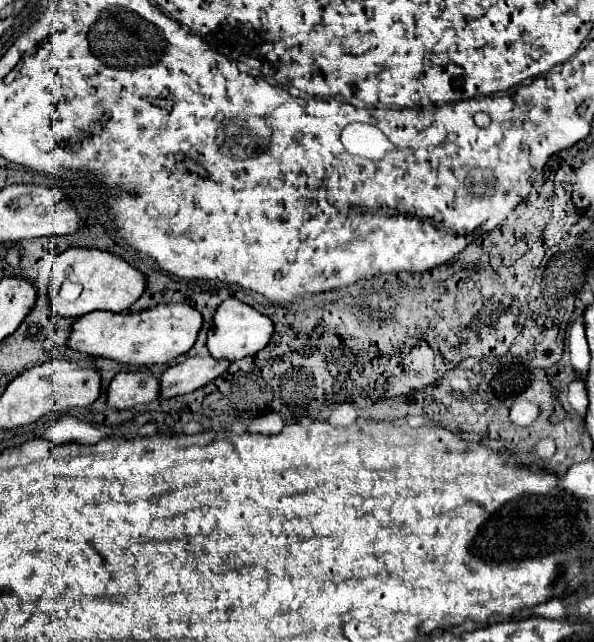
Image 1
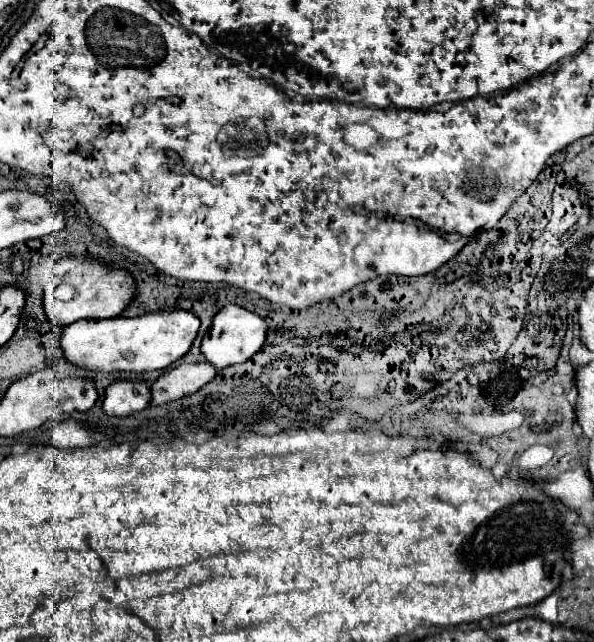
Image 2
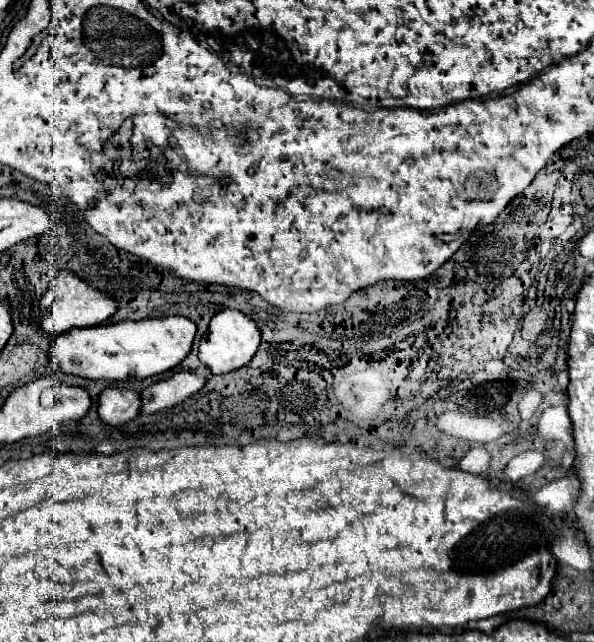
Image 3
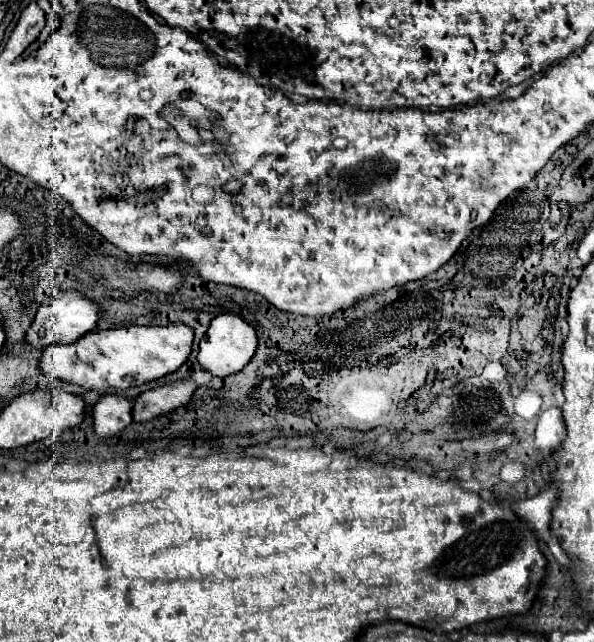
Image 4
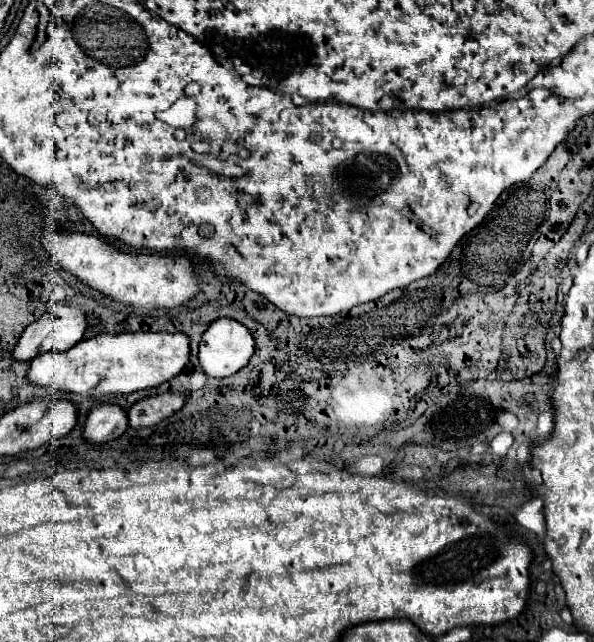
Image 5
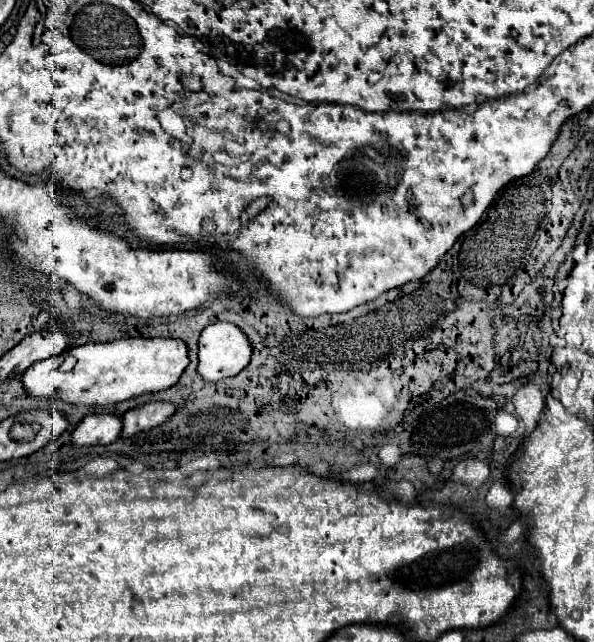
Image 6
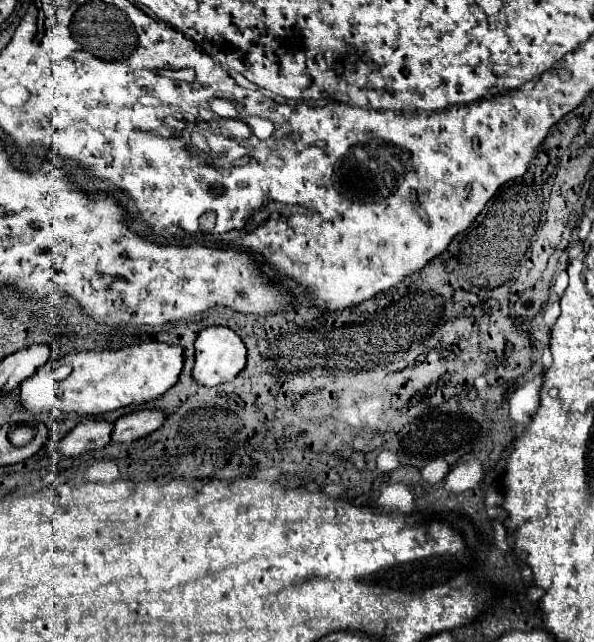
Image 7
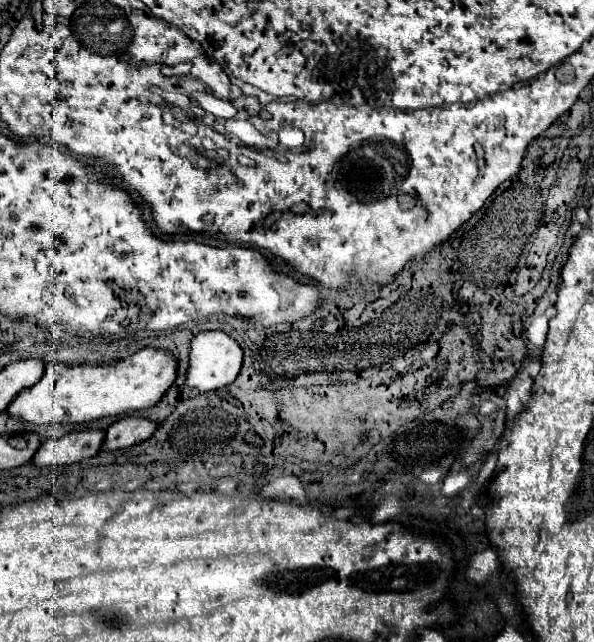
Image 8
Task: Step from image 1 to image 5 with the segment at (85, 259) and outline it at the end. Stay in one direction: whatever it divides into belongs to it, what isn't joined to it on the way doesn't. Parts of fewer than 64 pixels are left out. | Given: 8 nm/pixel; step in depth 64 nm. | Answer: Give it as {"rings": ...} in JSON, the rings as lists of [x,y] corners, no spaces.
{"rings":[[[54,304],[48,314],[24,330],[20,342],[12,350],[12,360],[28,362],[46,352],[66,352],[82,340],[86,326],[82,310]]]}

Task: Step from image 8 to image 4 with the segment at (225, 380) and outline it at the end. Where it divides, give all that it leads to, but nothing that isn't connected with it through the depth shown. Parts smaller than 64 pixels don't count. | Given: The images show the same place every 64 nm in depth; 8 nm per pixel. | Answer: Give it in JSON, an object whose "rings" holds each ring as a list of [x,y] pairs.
{"rings":[[[220,314],[210,322],[210,328],[206,332],[206,342],[200,342],[200,352],[198,352],[198,362],[204,370],[208,370],[212,376],[230,376],[238,370],[242,370],[250,358],[254,356],[258,346],[256,332],[250,324],[246,324],[240,316],[236,314]]]}

